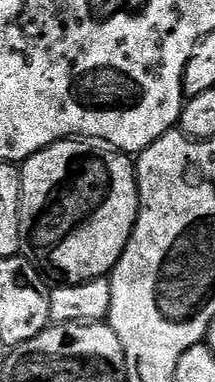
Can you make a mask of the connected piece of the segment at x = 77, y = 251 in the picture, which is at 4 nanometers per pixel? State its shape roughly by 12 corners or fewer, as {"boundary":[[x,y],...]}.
{"boundary":[[91,139],[22,162],[22,256],[107,277],[139,210],[132,158]]}

